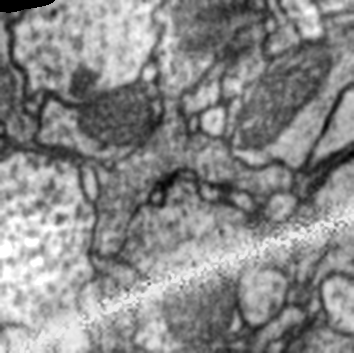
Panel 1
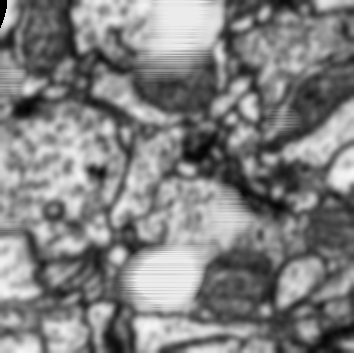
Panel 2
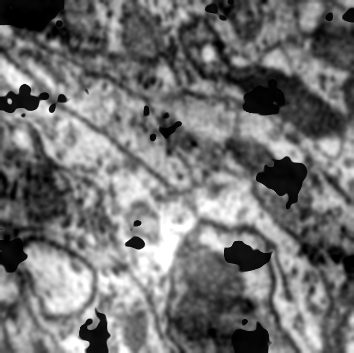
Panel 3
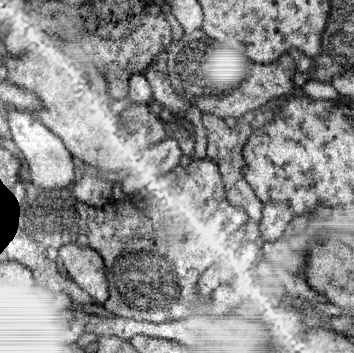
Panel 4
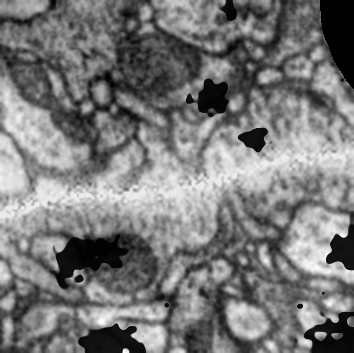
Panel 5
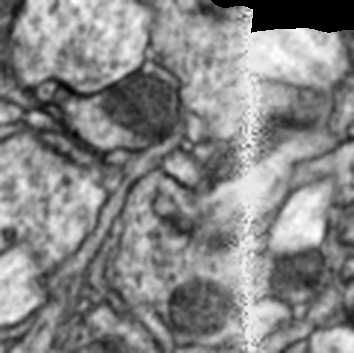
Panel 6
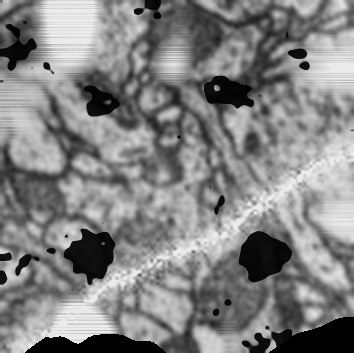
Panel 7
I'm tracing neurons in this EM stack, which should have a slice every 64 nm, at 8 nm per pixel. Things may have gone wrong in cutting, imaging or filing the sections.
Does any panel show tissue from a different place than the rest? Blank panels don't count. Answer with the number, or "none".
3

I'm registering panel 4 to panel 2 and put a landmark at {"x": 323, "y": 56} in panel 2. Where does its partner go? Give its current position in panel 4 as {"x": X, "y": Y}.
{"x": 66, "y": 30}

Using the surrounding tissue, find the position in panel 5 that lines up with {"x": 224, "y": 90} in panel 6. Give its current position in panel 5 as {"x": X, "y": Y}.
{"x": 78, "y": 53}

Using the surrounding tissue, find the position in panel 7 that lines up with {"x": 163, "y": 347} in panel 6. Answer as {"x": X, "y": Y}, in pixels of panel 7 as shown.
{"x": 190, "y": 266}

